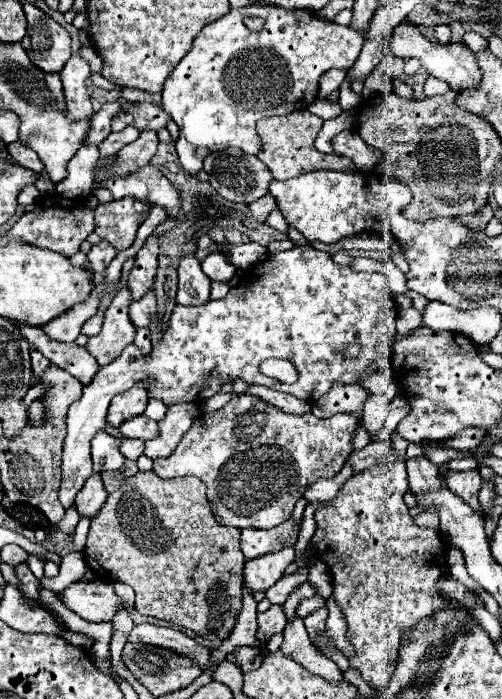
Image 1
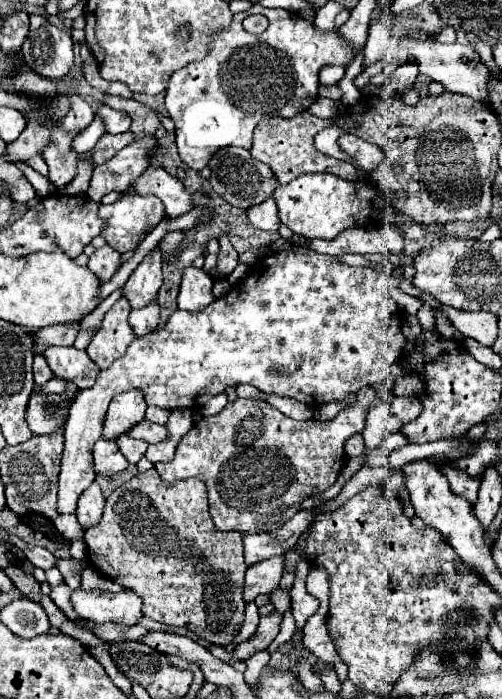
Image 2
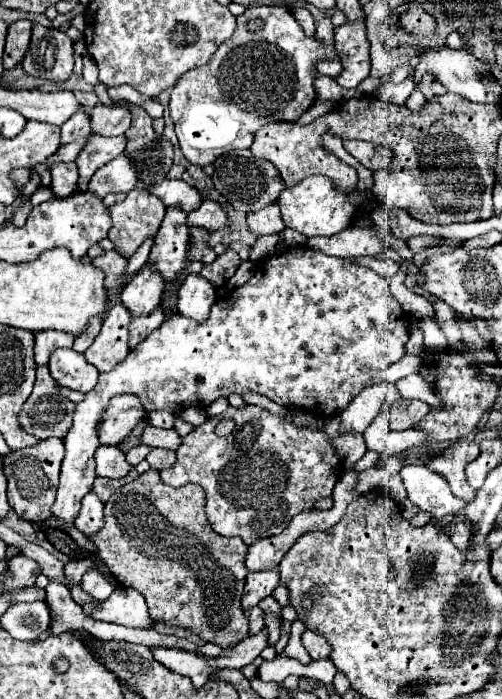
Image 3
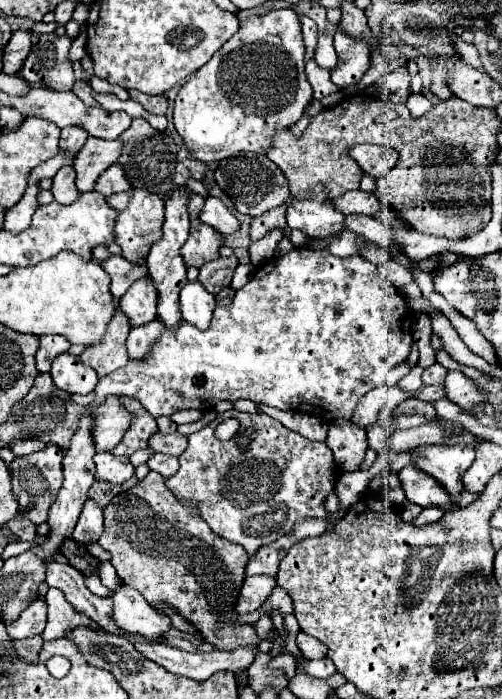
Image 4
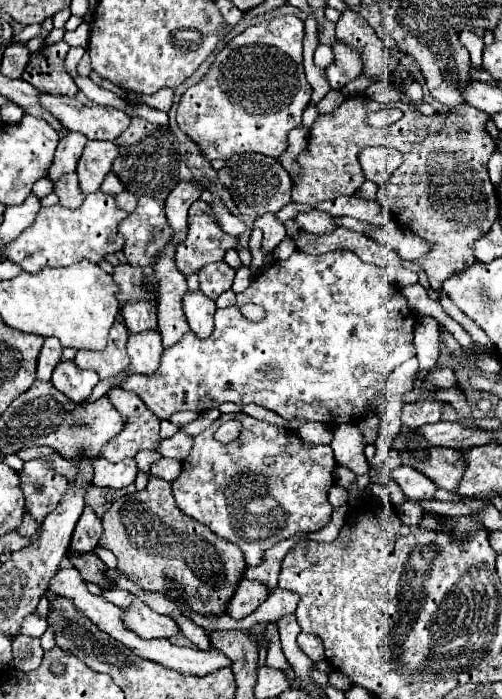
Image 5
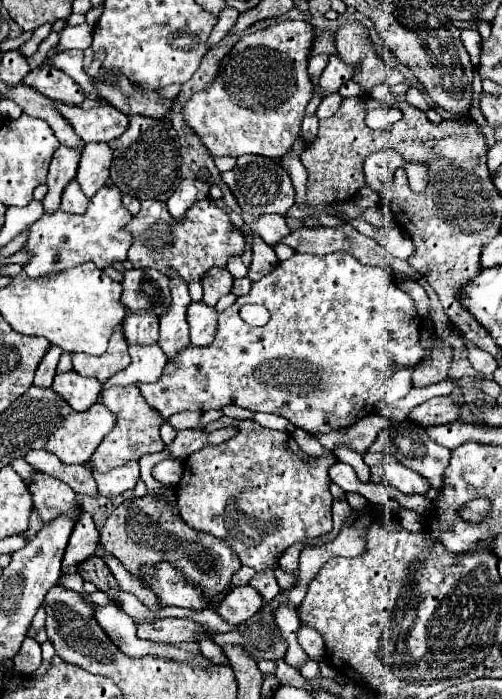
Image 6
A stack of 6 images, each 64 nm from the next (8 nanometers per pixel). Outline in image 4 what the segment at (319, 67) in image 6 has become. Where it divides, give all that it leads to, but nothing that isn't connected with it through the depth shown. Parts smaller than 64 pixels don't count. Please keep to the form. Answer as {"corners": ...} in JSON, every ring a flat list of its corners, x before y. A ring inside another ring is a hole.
{"corners":[[322,32,318,36,318,44,316,44,316,56,314,56,316,64,320,68,326,68,326,70,334,70,336,64,338,64,338,58,336,58,336,52,334,52,334,44,332,44,332,36]]}

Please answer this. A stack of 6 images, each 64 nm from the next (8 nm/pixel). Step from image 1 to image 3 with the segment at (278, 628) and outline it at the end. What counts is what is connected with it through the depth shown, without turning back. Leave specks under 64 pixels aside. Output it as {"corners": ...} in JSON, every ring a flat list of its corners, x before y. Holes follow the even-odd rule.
{"corners":[[262,628,262,632,258,632,256,636,244,638,234,648,224,650,218,658,210,658,210,660,212,660,212,664,216,664,216,668,240,670,242,666,250,664,266,646,268,646,268,628]]}

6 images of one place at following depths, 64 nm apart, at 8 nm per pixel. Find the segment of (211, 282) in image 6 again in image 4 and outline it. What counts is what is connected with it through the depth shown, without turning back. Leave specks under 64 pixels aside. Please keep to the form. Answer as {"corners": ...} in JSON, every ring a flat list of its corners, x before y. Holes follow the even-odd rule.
{"corners":[[216,258,214,262,208,262,200,268,198,280,204,284,204,288,212,294,218,294,222,288,230,286,230,280,234,276,234,270,238,266,238,258]]}

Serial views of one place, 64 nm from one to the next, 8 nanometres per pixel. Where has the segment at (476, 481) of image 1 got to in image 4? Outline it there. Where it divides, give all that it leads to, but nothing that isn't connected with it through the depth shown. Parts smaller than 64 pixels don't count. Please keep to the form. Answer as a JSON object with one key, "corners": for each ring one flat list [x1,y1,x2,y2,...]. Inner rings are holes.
{"corners":[[424,446,412,454,412,464,434,476,452,496,464,492,462,476,476,458,474,446]]}

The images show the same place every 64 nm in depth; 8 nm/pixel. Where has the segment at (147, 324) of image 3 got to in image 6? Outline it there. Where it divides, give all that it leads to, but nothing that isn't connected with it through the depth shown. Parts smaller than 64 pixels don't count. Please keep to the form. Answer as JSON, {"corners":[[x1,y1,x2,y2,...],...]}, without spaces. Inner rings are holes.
{"corners":[[158,342,130,344,128,352,132,358,130,366,124,368,122,372,114,374,110,380,102,382,102,390,110,388,110,386,130,386,134,382,152,382,152,380,160,378,160,372,166,364,166,354,158,346]]}

